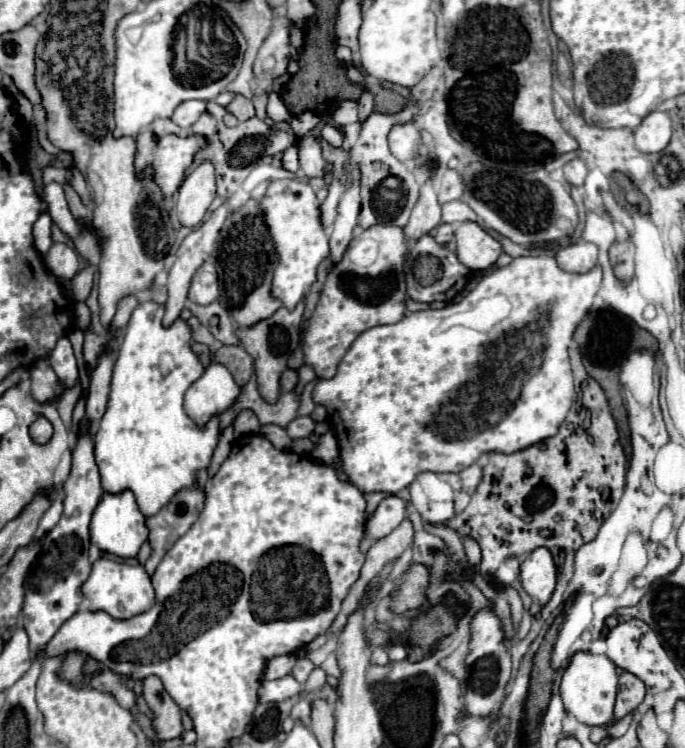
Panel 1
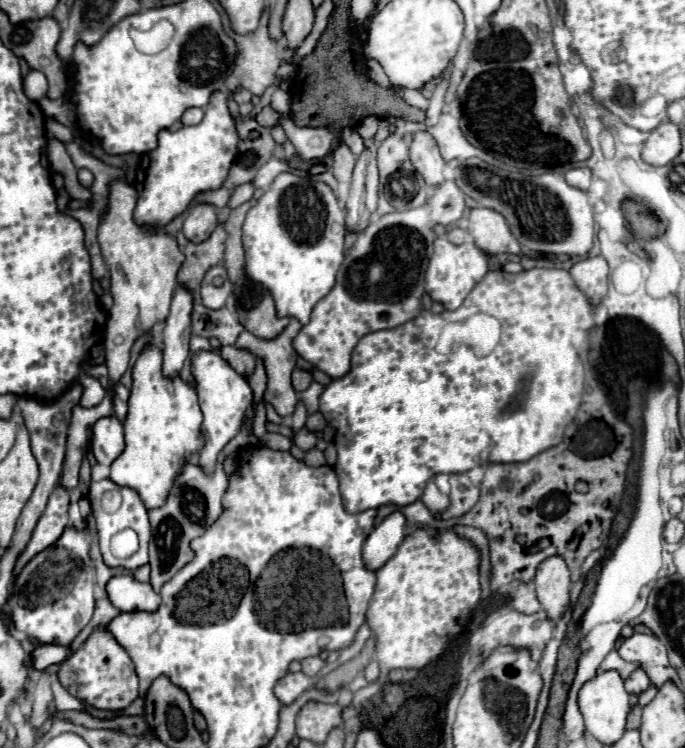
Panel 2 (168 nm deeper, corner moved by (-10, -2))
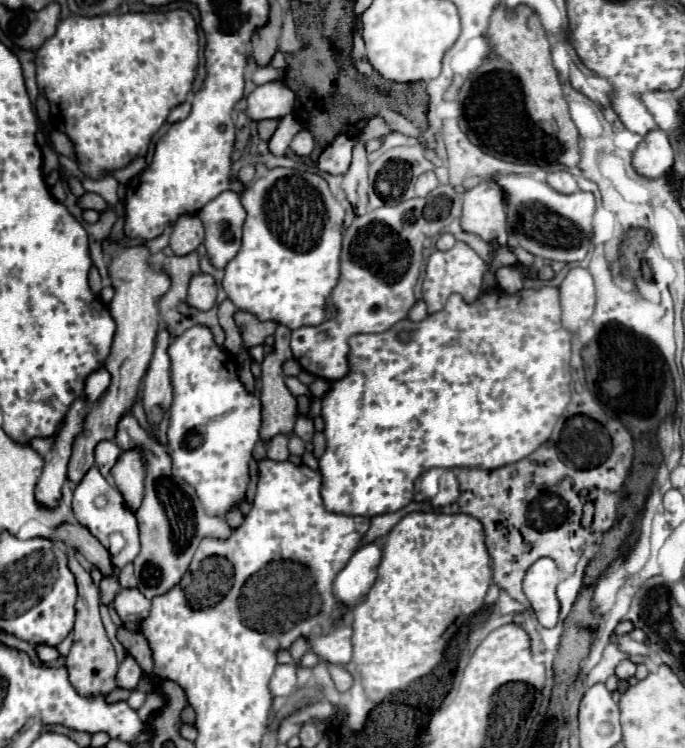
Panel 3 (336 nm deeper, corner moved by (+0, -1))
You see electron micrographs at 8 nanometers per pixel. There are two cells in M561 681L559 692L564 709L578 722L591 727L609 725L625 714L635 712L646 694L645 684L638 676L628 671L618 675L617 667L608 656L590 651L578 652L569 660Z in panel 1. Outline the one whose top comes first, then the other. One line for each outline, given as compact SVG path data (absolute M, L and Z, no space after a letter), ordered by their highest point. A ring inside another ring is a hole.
M590 651L578 652L569 660L563 673L560 696L564 709L578 722L591 727L609 725L614 722L614 705L618 691L619 675L617 667L608 656L593 654Z
M624 671L619 675L618 691L614 705L614 721L620 720L625 714L635 712L644 700L646 688L644 682L631 672Z

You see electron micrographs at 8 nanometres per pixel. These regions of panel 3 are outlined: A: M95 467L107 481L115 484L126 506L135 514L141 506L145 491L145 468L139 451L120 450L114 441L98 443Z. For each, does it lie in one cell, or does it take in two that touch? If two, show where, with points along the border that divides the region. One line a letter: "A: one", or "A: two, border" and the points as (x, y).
A: two, border (123, 451), (110, 470), (113, 481)

